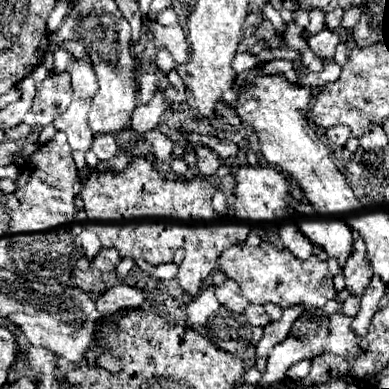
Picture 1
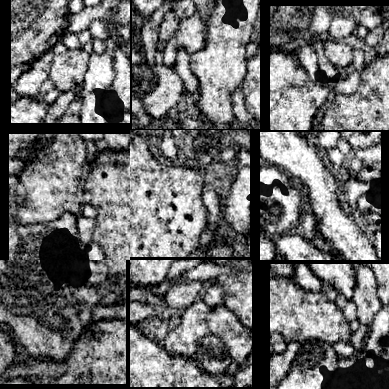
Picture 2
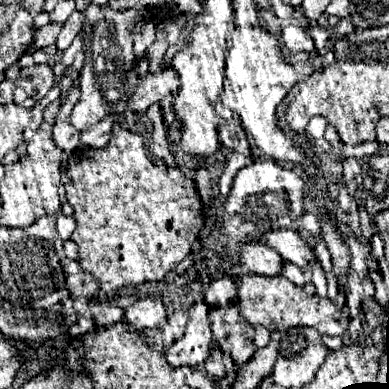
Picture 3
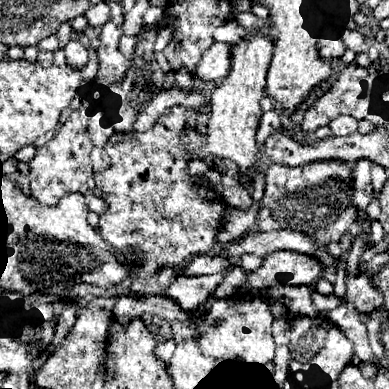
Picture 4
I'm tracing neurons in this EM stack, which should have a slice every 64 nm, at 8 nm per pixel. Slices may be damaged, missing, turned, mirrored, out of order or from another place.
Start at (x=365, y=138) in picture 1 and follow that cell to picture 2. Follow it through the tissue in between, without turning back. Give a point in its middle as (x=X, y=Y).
(x=374, y=155)

